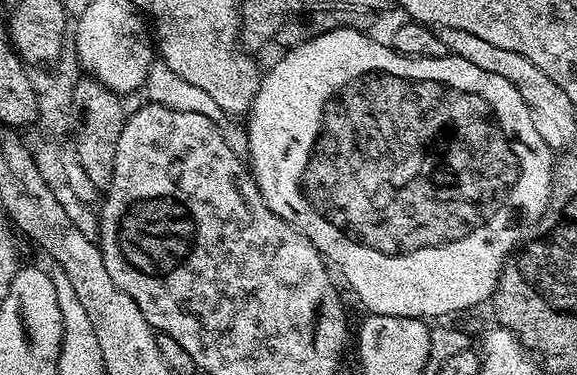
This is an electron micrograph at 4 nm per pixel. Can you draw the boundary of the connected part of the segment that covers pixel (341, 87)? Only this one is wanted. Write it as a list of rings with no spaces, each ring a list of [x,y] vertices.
[[[343,24],[338,30],[326,30],[299,46],[290,47],[280,53],[283,55],[268,70],[266,67],[259,80],[259,91],[245,115],[250,177],[252,174],[259,185],[257,194],[262,202],[281,220],[306,236],[336,271],[343,270],[344,280],[368,306],[366,309],[370,313],[439,320],[442,314],[470,311],[478,302],[486,303],[490,299],[505,259],[516,249],[515,229],[519,222],[515,217],[519,214],[523,222],[535,222],[544,217],[551,201],[553,150],[537,134],[530,108],[509,80],[454,56],[410,58],[408,54],[392,50],[386,41],[378,42],[371,37],[375,36]]]

